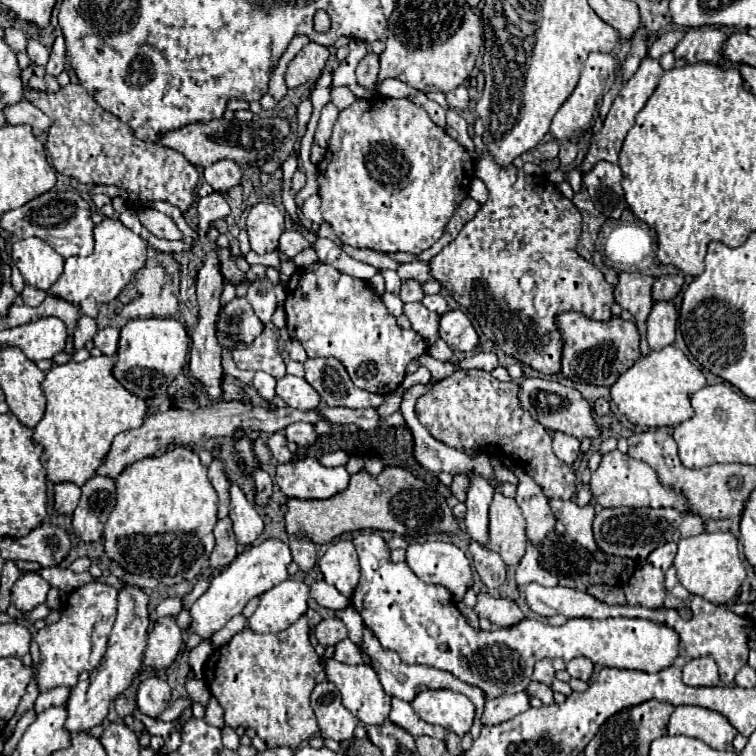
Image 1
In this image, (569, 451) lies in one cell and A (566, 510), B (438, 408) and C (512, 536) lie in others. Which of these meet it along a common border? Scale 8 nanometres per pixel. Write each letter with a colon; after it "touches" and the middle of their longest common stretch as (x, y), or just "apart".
A: apart
B: touches (556, 455)
C: apart

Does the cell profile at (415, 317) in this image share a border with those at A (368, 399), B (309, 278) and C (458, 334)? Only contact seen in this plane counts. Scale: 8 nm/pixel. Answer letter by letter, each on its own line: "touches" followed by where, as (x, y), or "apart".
A: apart
B: touches (420, 335)
C: touches (438, 325)

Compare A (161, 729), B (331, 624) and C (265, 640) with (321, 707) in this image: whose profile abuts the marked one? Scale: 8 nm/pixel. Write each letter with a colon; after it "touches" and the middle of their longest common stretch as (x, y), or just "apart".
A: apart
B: apart
C: touches (313, 710)

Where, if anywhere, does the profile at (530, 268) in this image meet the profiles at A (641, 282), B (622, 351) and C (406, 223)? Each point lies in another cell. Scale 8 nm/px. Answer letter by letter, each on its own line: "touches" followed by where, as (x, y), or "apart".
A: touches (613, 296)
B: touches (563, 334)
C: touches (474, 168)

